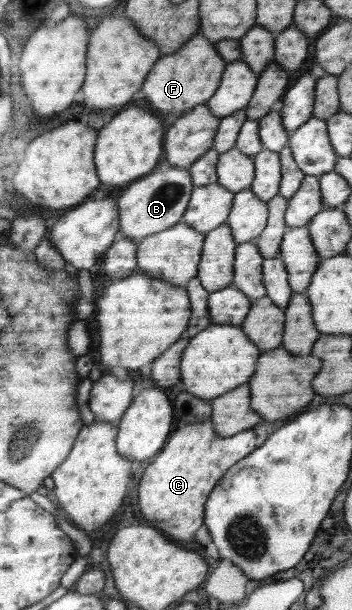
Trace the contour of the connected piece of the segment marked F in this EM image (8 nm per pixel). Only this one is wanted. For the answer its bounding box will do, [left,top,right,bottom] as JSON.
[143,33,226,122]

